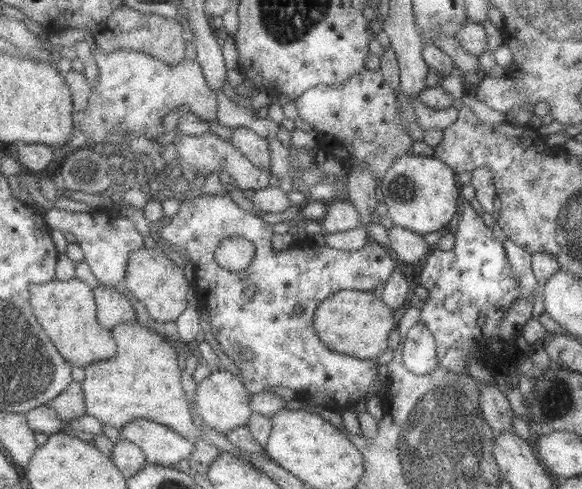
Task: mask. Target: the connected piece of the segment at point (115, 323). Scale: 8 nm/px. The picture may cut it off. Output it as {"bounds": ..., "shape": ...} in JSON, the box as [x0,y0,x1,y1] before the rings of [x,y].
{"bounds":[95,283,139,330],"shape":[[[99,283],[95,288],[98,298],[98,314],[103,327],[114,330],[122,323],[133,323],[139,319],[133,301],[121,293],[117,286]]]}

